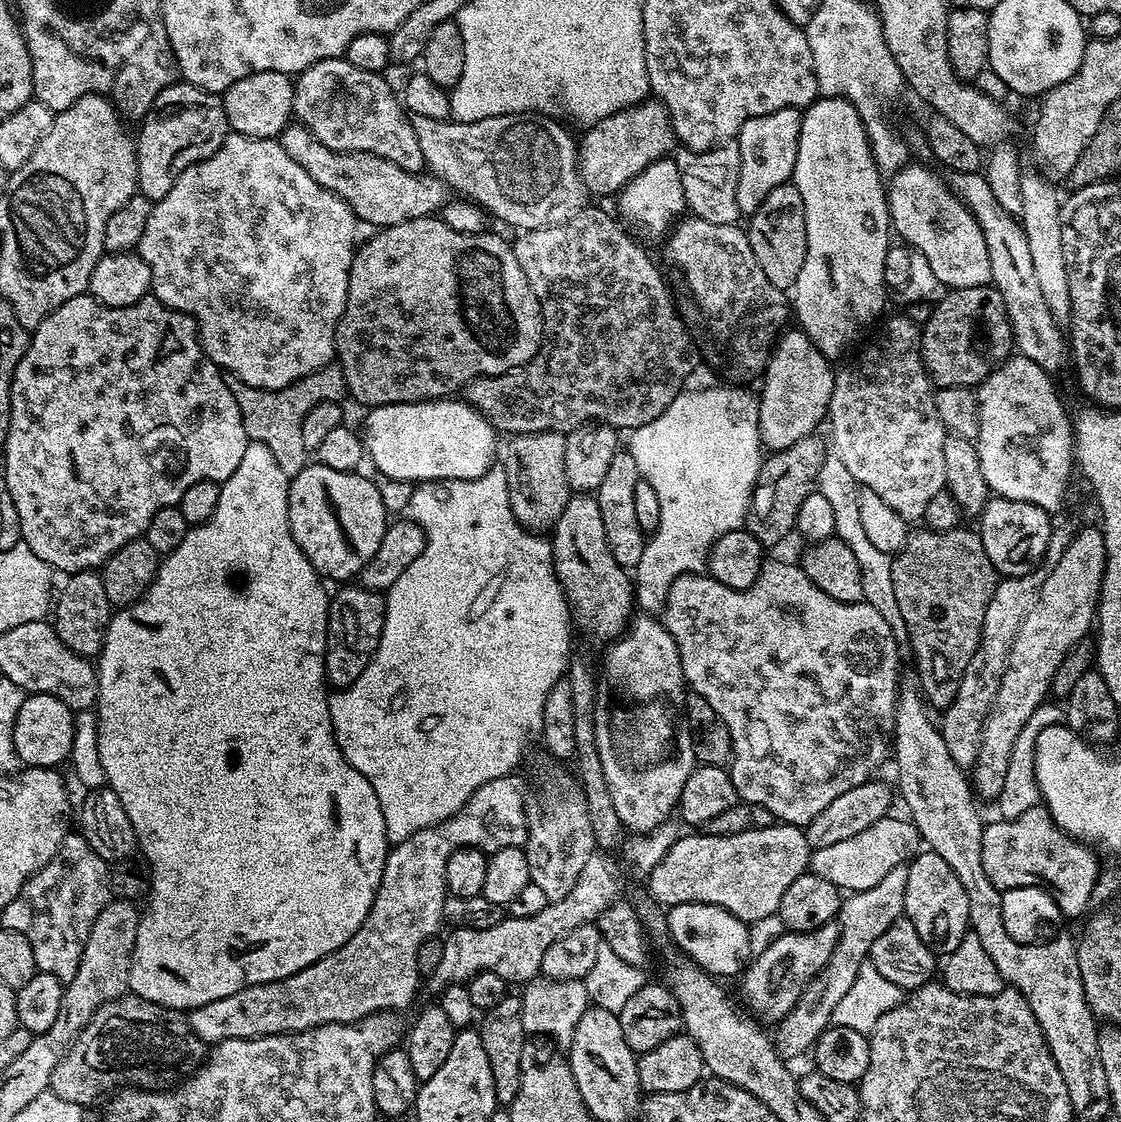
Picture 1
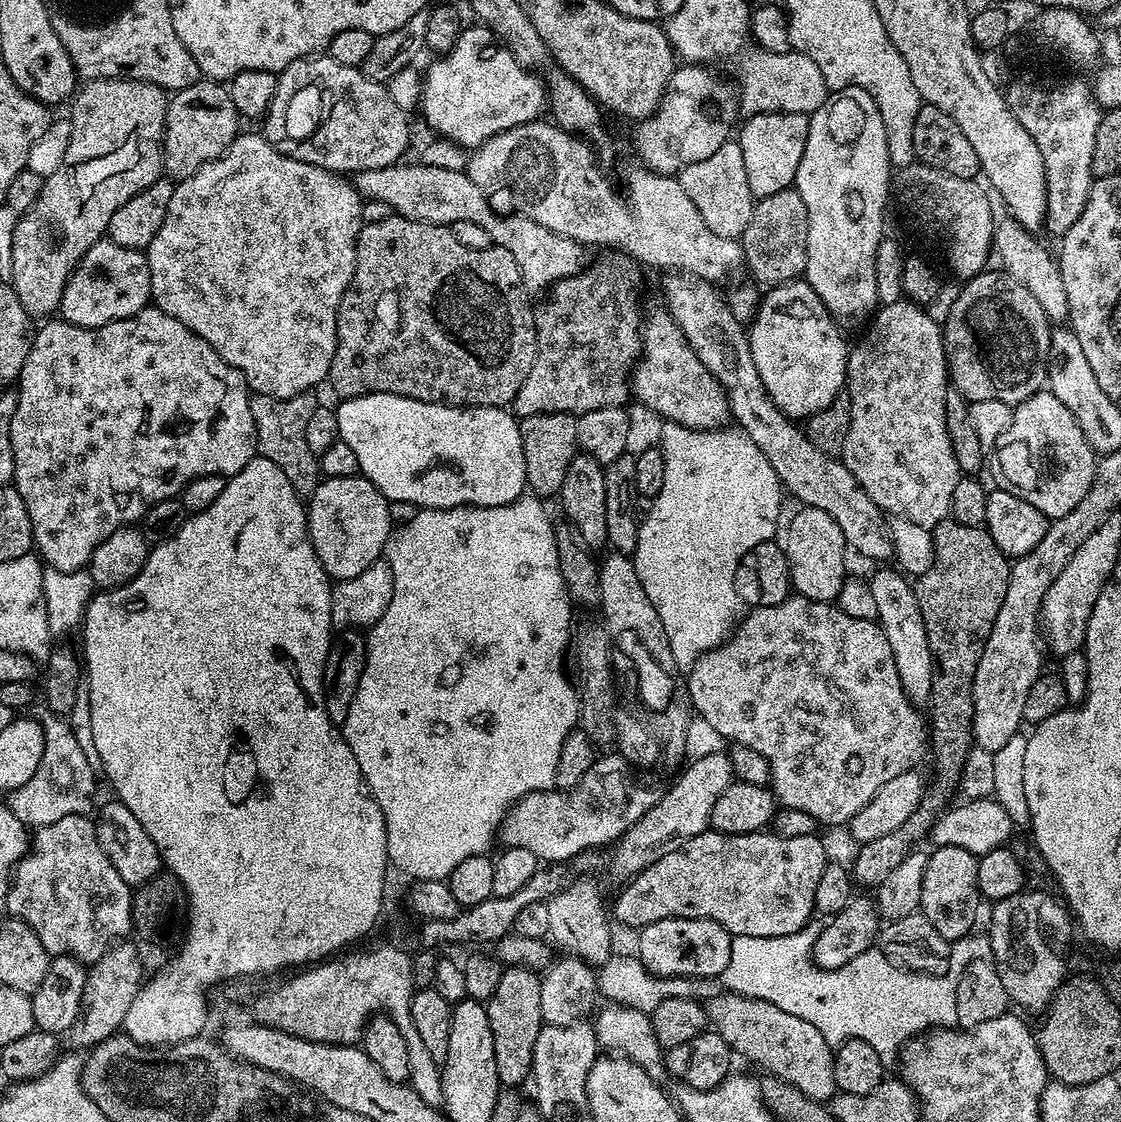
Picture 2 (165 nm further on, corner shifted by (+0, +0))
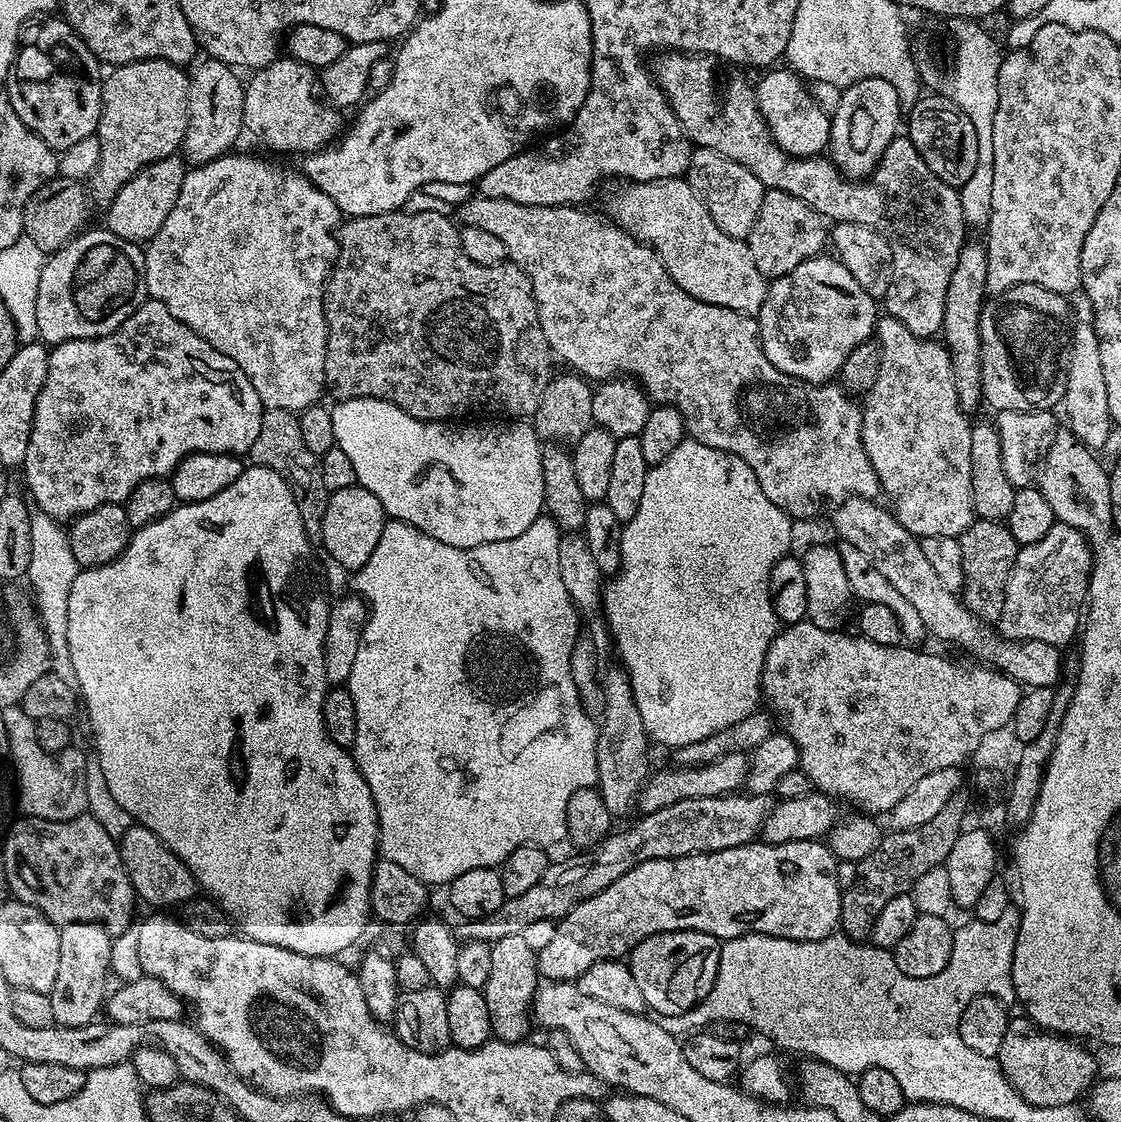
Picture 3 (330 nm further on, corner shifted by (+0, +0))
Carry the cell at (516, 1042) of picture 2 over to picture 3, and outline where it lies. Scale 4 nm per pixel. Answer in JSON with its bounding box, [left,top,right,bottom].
[482,936,538,1044]

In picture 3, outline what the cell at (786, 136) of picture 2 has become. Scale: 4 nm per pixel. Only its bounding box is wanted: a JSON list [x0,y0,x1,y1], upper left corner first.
[754,66,832,156]

